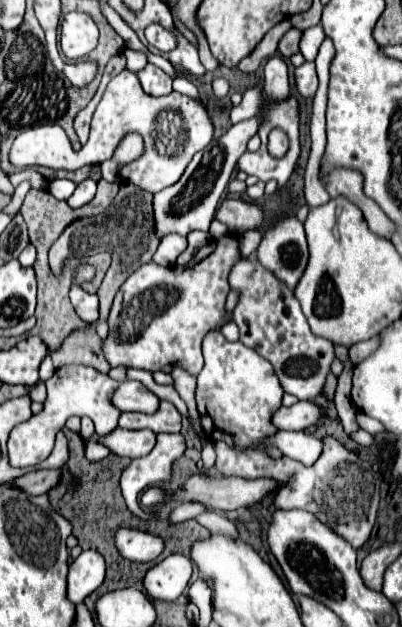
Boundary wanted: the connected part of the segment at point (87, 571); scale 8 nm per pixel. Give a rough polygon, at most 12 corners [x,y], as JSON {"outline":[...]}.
{"outline":[[84,550],[68,570],[78,604],[104,582],[104,558]]}

